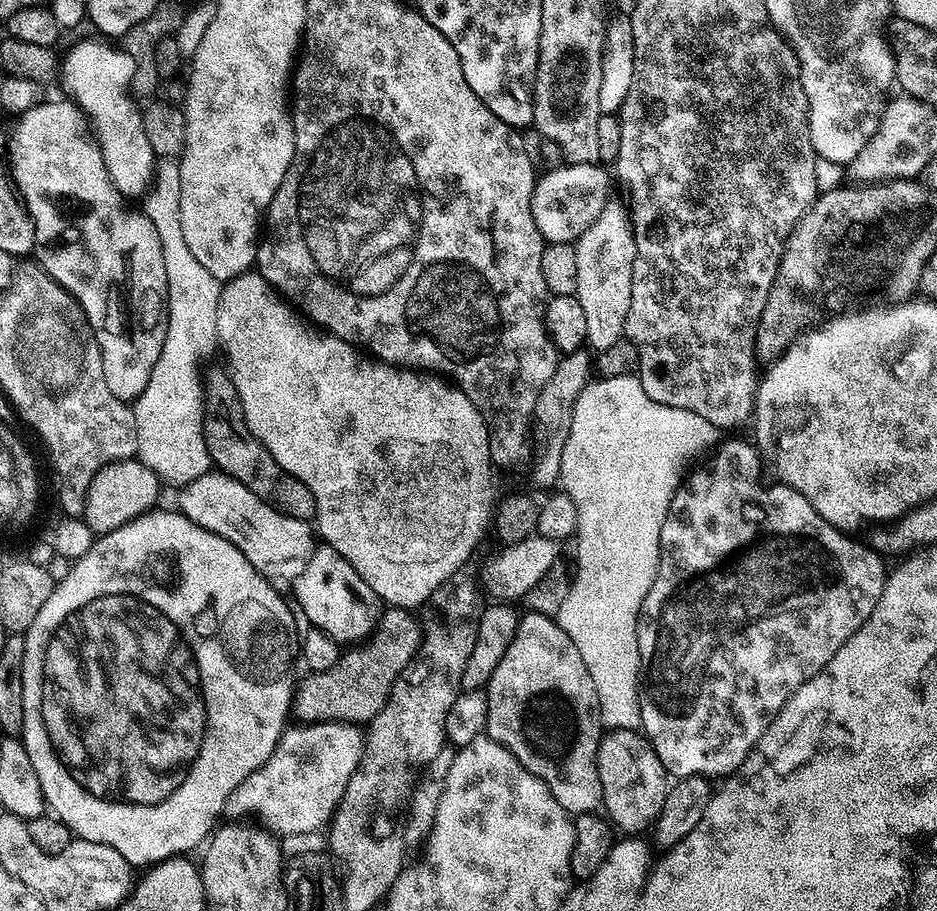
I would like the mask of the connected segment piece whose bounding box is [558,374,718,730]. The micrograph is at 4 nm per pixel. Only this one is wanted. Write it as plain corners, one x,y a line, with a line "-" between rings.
633,374
630,376
619,376
618,378
596,378
589,382
574,402
572,421
569,426
569,436
564,443
562,450
562,462
560,463
560,479
559,483
564,484
563,491
574,502
574,506
578,510
578,522
576,523
576,534
574,543
576,543
576,570
574,566
574,575
571,577
571,584
569,586
569,593
566,594
566,600
562,604
558,613
558,623
562,630
566,630
566,634
570,638
570,642
574,642
574,646
578,646
578,654
582,654
582,662
586,662
586,670
590,670
590,678
594,678
594,690
598,690
598,702
600,703
600,722
605,729
611,730
613,728
631,728
633,730
640,728
640,655
638,654
638,634
636,633
636,622
640,614
640,607
646,598
646,594
650,590
650,586
656,577
656,571
660,565
660,531
662,530
662,522
668,513
670,502
674,498
676,489
680,487
682,481
685,479
686,471
684,472
684,460
692,460
699,454
703,448
711,449
717,443
716,436
718,436
718,429
710,422
706,422
706,418
702,418
698,414
694,414
690,410
682,410
678,406
666,406
662,402
654,402
654,398
650,398
650,394
646,394
646,390
642,390
642,382
639,375

